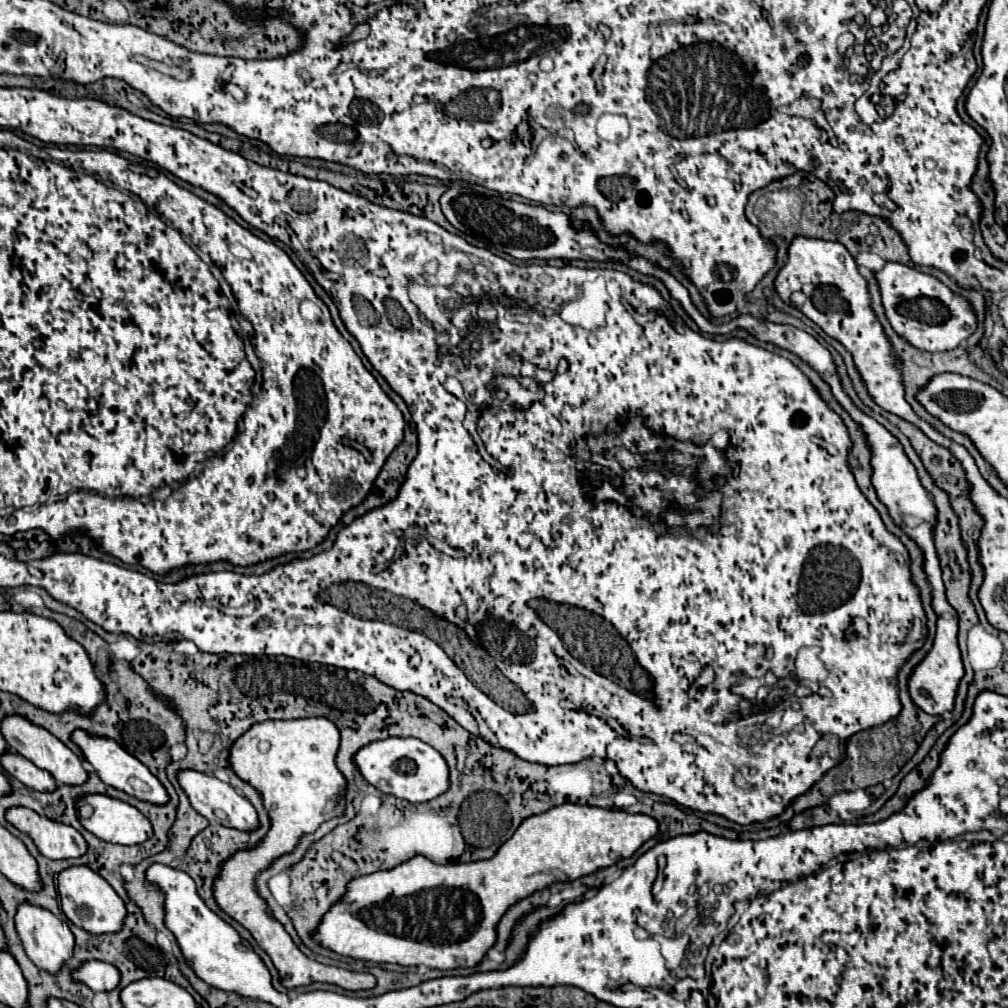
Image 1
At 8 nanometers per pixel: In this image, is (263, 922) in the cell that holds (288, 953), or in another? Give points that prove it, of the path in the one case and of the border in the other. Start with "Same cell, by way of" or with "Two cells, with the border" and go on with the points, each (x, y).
Same cell, by way of (274, 938)

